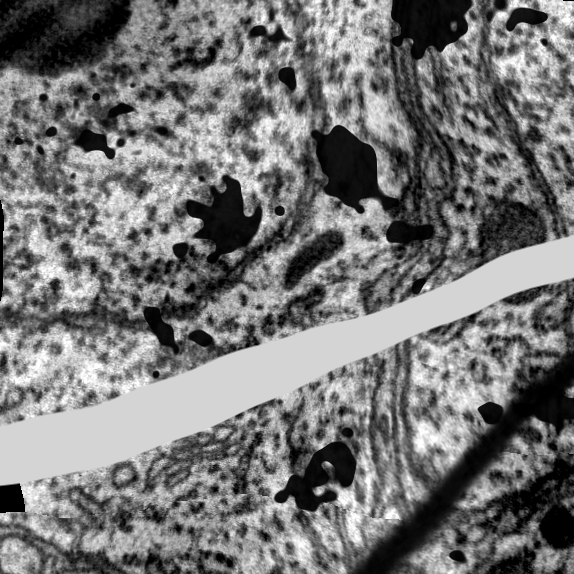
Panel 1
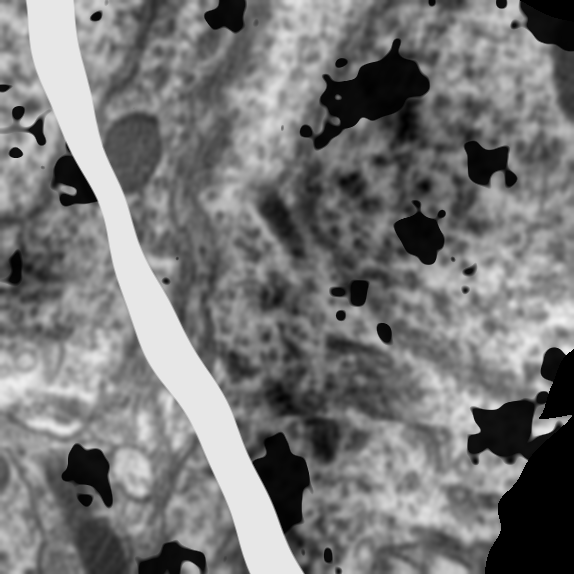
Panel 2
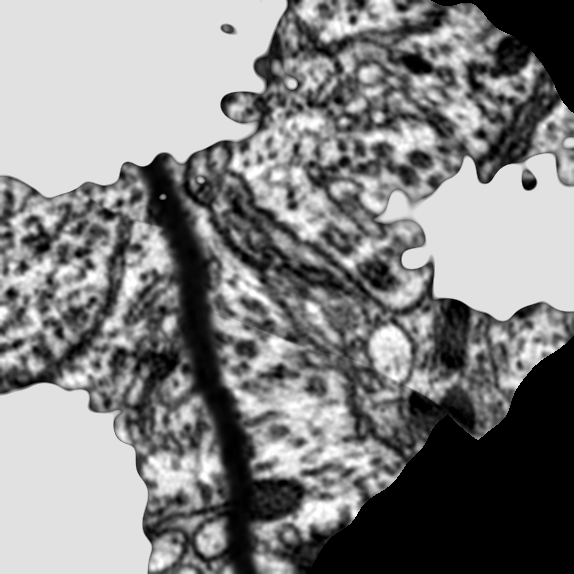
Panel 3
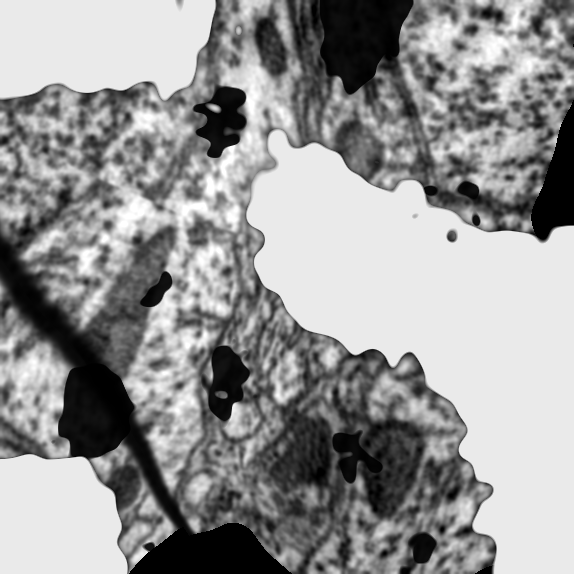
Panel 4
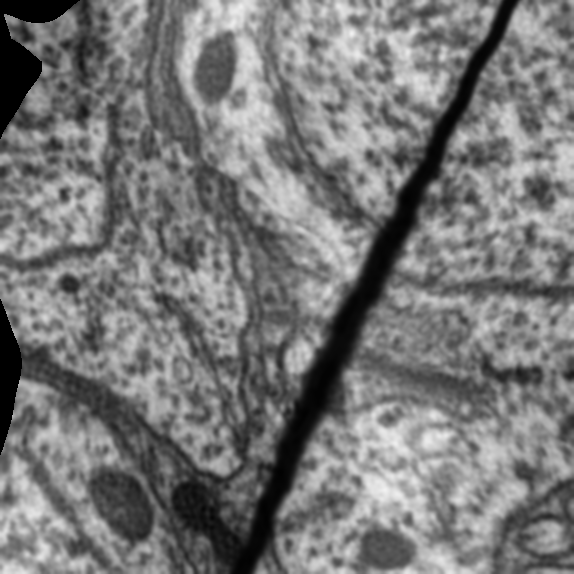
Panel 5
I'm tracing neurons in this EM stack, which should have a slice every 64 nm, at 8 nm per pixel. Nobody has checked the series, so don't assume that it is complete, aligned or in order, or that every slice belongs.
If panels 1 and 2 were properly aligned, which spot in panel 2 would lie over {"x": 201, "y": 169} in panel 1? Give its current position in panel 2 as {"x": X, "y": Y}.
{"x": 426, "y": 190}

